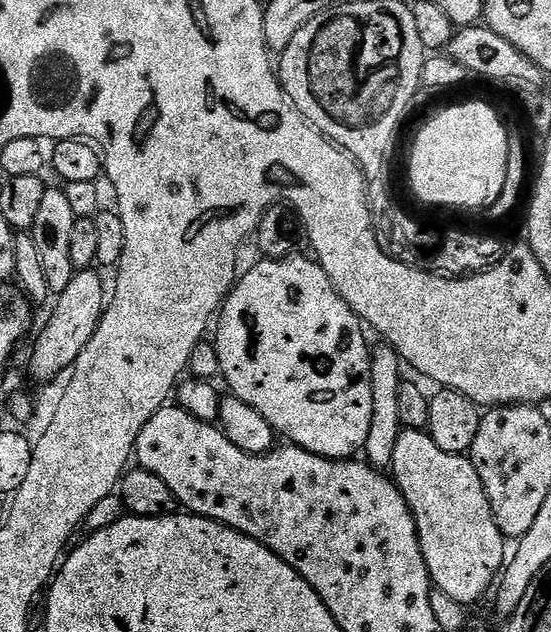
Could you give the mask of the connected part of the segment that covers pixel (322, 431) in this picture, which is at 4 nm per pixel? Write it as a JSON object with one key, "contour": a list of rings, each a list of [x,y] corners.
{"contour":[[[299,256],[282,257],[276,261],[259,259],[259,262],[244,277],[242,274],[232,284],[231,292],[228,293],[223,308],[217,314],[217,324],[213,329],[213,337],[215,333],[213,344],[219,360],[219,372],[222,380],[227,380],[227,385],[231,388],[228,390],[234,396],[240,397],[245,403],[249,403],[249,407],[253,407],[253,411],[262,415],[280,438],[287,437],[283,439],[286,439],[290,444],[299,446],[300,449],[317,454],[318,457],[330,457],[332,461],[351,459],[362,450],[365,439],[369,439],[369,422],[373,419],[371,349],[369,344],[367,345],[366,335],[363,334],[365,325],[349,307],[349,303],[345,303],[345,299],[341,299],[341,295],[333,287],[329,275],[325,275],[318,260],[312,259],[310,256],[308,256],[309,258]]]}

